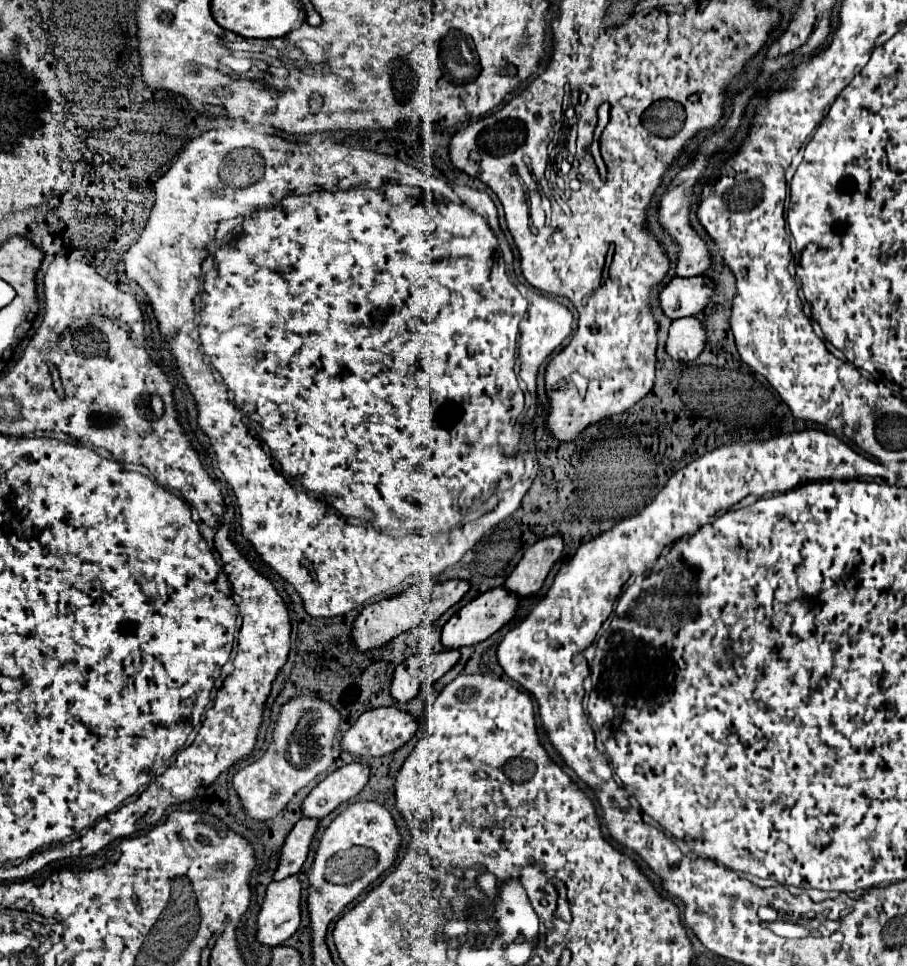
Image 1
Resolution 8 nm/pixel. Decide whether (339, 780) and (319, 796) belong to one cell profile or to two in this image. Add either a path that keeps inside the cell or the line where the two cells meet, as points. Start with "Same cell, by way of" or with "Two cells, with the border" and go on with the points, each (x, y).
Same cell, by way of (327, 786)

